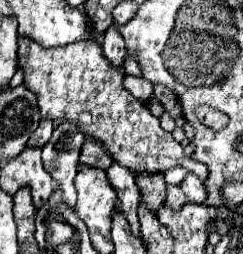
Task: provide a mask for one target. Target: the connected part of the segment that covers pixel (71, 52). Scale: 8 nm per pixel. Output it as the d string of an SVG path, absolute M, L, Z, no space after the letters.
M89 17L87 31L91 33L89 39L63 47L41 47L29 37L19 37L19 65L23 67L27 87L37 95L41 117L51 117L55 125L63 119L75 121L85 135L101 141L115 161L135 173L165 173L175 165L183 165L203 181L207 177L207 167L185 157L181 143L177 143L171 133L163 131L159 117L151 113L149 105L125 89L125 67L113 67L103 55L103 47L97 41Z

